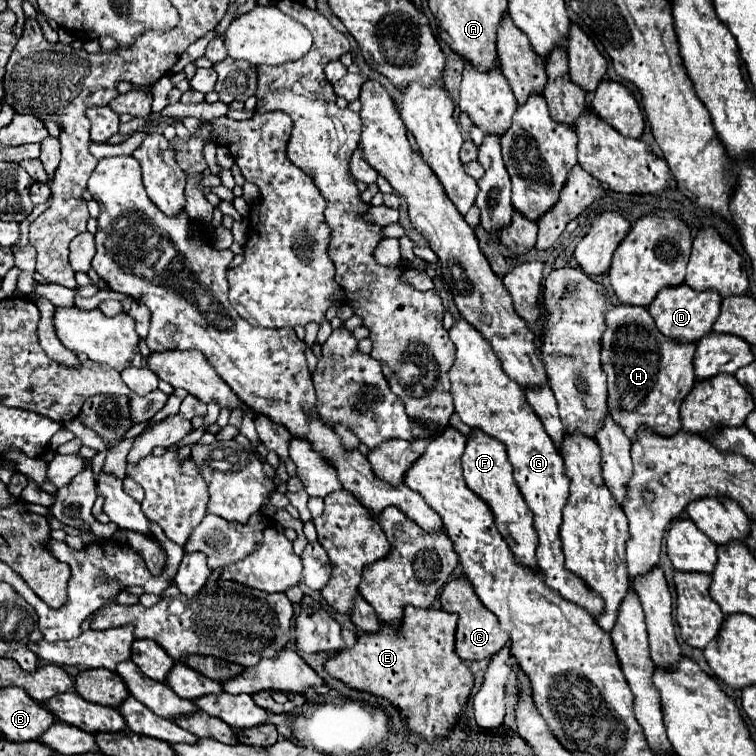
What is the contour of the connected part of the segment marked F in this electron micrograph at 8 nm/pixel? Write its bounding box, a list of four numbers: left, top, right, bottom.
[462,430,538,570]

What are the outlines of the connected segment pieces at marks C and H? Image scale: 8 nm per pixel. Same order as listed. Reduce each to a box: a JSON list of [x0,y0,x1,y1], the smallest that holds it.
[[440,578,510,662],[600,304,696,442]]

